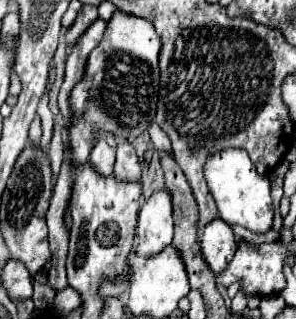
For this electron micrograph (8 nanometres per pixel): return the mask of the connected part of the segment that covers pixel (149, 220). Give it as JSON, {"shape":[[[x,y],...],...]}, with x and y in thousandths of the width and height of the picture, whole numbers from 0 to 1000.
{"shape":[[[564,592],[524,599],[470,655],[456,730],[463,799],[524,799],[584,749],[584,630]]]}

